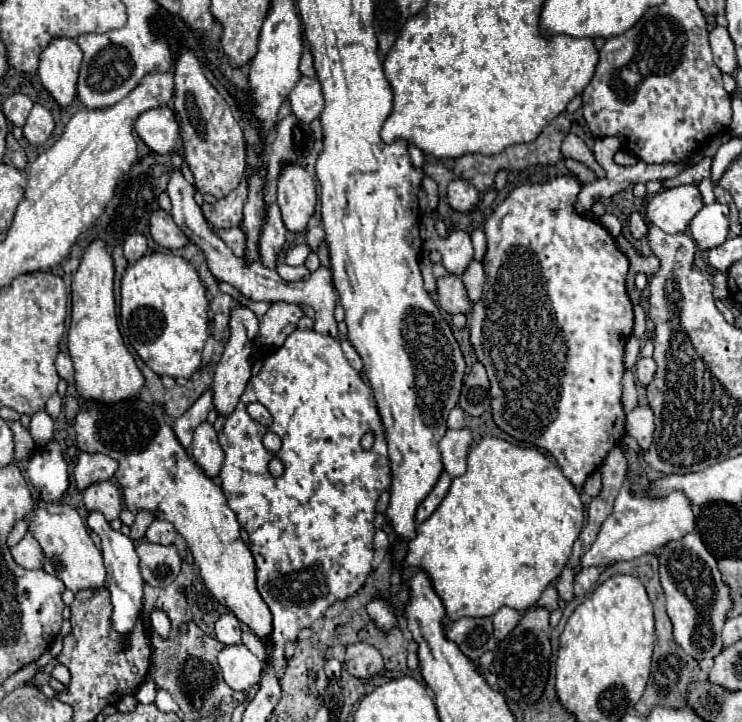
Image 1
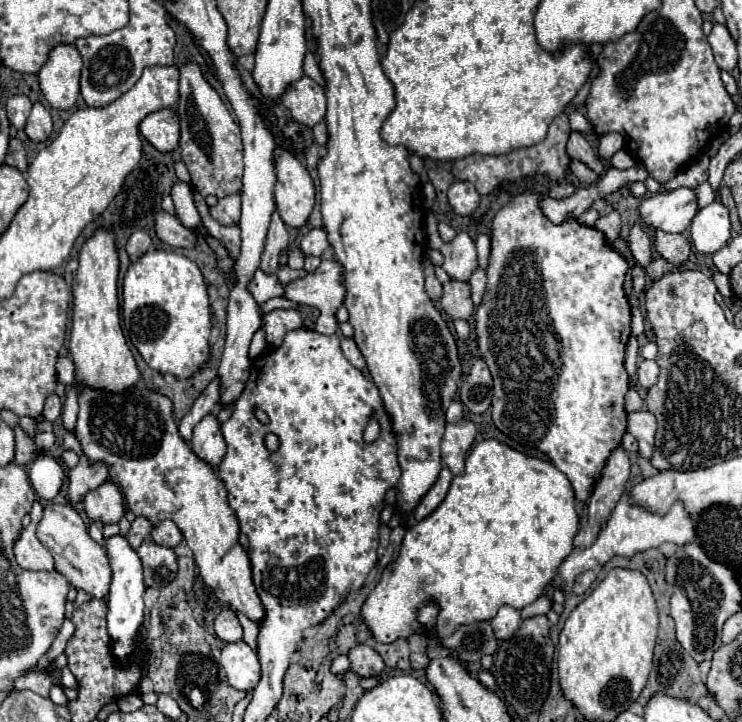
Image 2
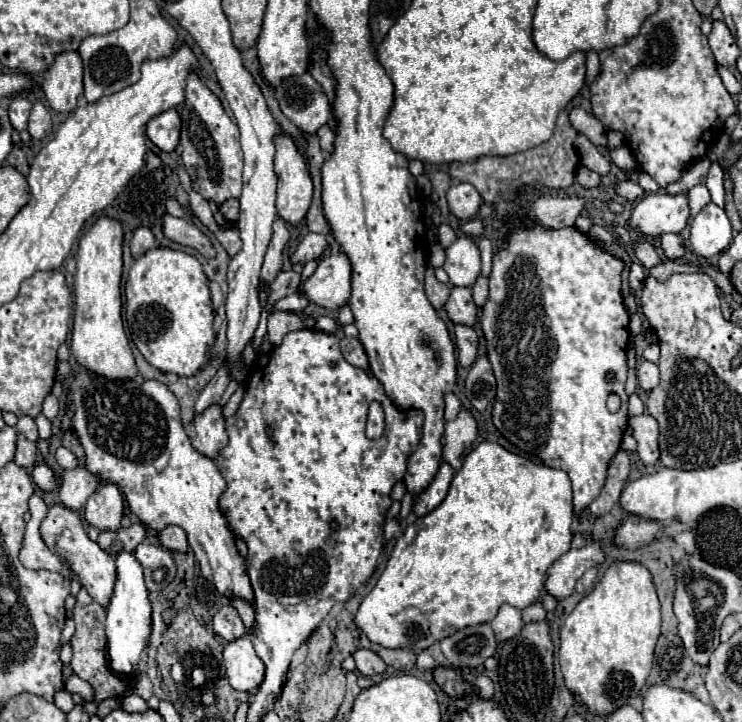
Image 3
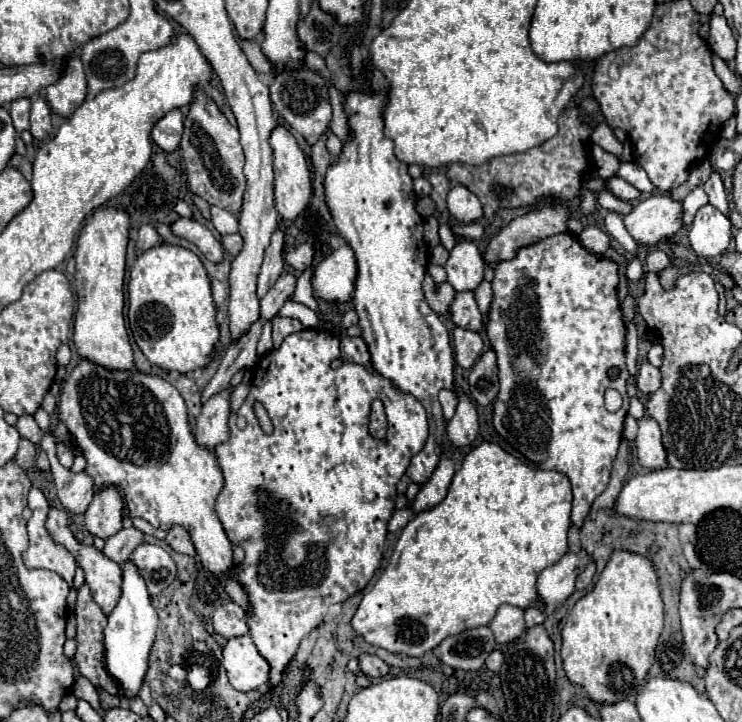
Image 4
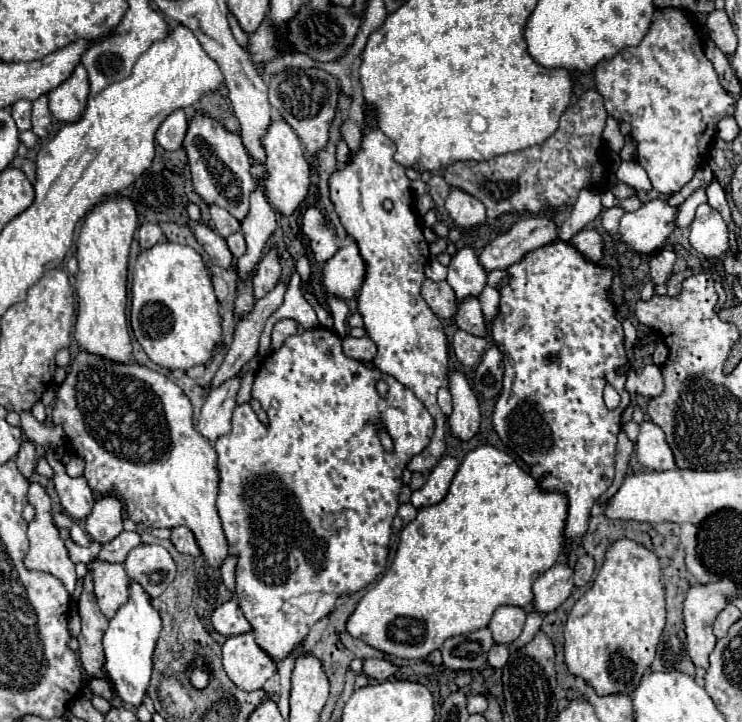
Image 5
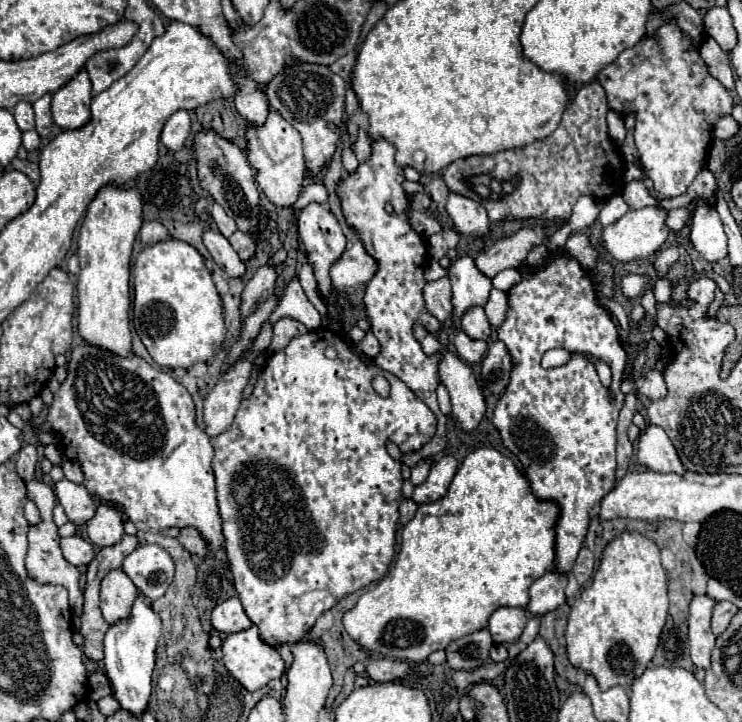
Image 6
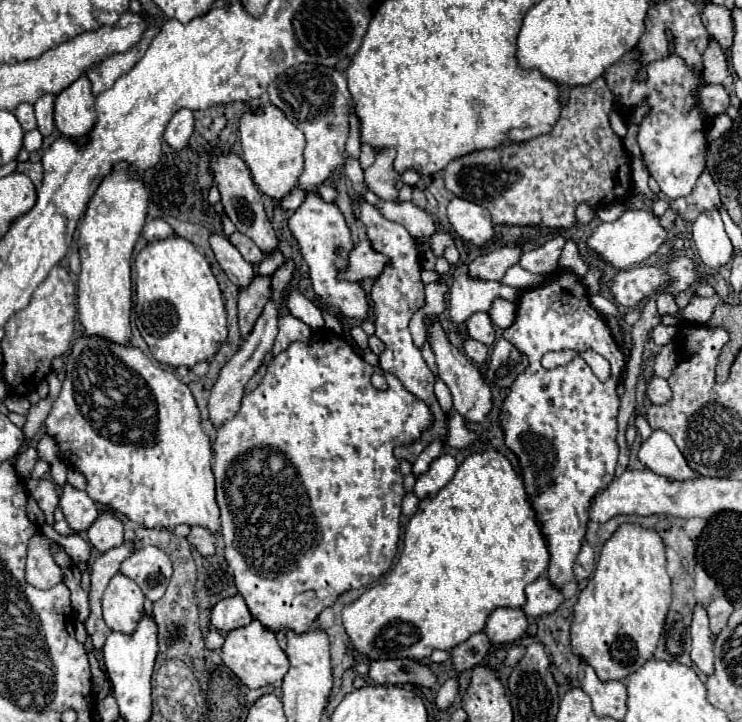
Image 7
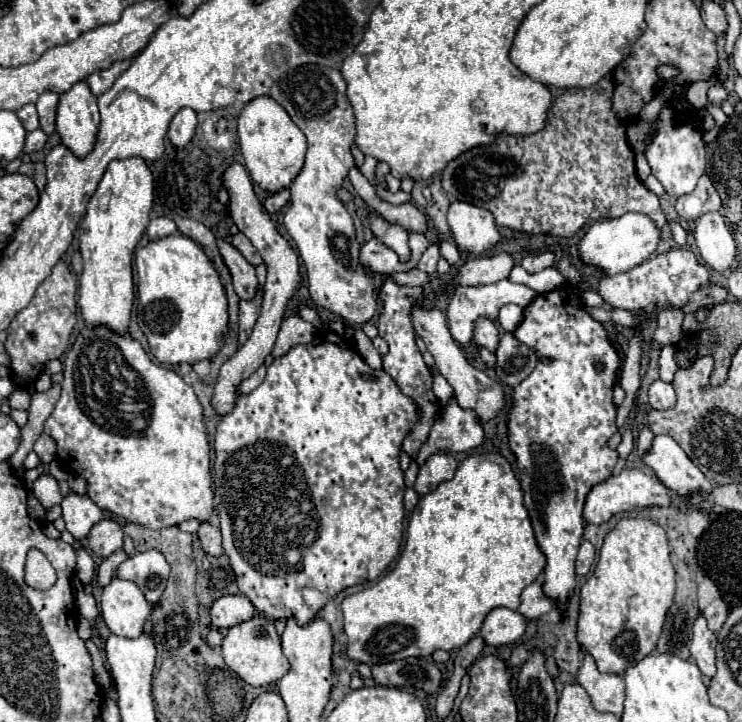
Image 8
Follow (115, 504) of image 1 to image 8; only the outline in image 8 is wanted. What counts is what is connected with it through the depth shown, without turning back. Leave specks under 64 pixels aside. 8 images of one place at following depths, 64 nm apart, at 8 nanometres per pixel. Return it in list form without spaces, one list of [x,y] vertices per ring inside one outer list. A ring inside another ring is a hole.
[[[100,520],[88,536],[88,546],[90,550],[100,556],[100,558],[108,558],[112,552],[122,548],[122,528],[114,522],[114,520]]]

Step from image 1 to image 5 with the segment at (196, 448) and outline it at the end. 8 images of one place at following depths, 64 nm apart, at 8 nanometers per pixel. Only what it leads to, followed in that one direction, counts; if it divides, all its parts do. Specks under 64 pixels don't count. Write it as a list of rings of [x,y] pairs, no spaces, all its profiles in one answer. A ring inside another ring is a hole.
[[[232,376],[220,386],[210,390],[198,420],[198,432],[210,442],[230,432],[230,418],[236,408],[236,394],[238,394],[240,382],[242,382],[242,376]]]

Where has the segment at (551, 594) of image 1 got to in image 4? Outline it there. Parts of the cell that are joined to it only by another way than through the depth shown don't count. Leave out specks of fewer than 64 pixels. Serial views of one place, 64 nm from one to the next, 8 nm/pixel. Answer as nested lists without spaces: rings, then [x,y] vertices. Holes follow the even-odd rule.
[[[528,608],[526,612],[526,630],[528,628],[532,628],[532,626],[538,626],[538,624],[542,624],[544,622],[544,612],[542,610],[538,610],[538,608]]]

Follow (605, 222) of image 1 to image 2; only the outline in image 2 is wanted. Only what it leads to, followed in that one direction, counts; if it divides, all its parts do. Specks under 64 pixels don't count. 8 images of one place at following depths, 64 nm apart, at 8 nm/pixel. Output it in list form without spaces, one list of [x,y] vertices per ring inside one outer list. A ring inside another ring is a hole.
[[[613,210],[610,214],[598,218],[596,224],[594,224],[594,228],[598,232],[602,232],[606,236],[606,240],[612,244],[618,238],[618,234],[620,234],[620,215],[618,211]]]

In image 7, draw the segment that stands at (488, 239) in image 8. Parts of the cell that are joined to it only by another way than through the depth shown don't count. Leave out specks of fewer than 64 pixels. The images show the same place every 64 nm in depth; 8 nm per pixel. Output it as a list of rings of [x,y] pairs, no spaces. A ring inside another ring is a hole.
[[[452,198],[448,204],[448,220],[456,236],[472,246],[482,246],[494,238],[494,226],[486,208],[462,198]]]

